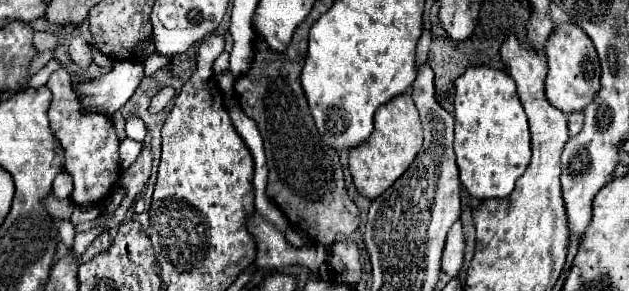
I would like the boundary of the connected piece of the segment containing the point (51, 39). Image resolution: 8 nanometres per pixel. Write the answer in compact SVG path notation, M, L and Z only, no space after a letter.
M36 32L34 34L34 44L36 44L38 52L52 50L58 44L58 34L56 32Z

